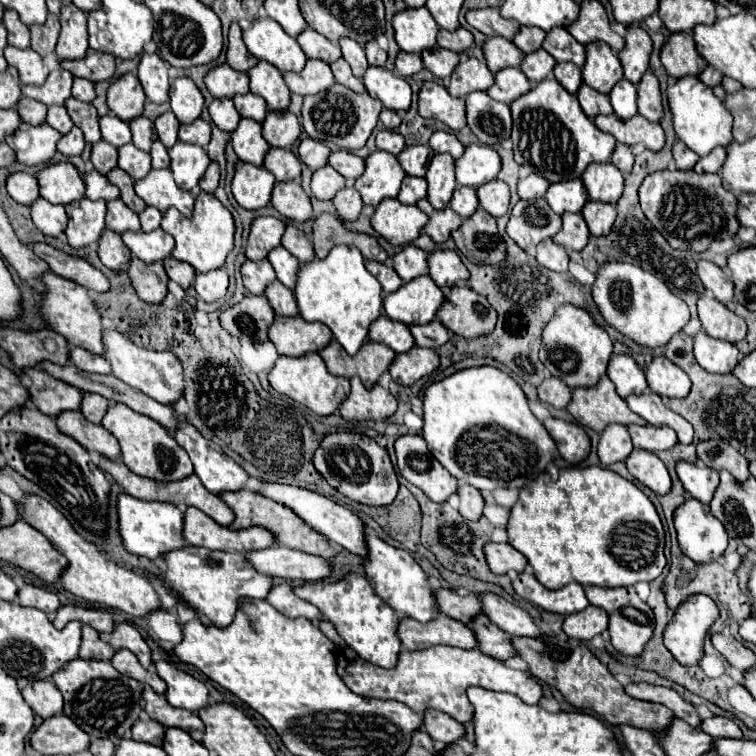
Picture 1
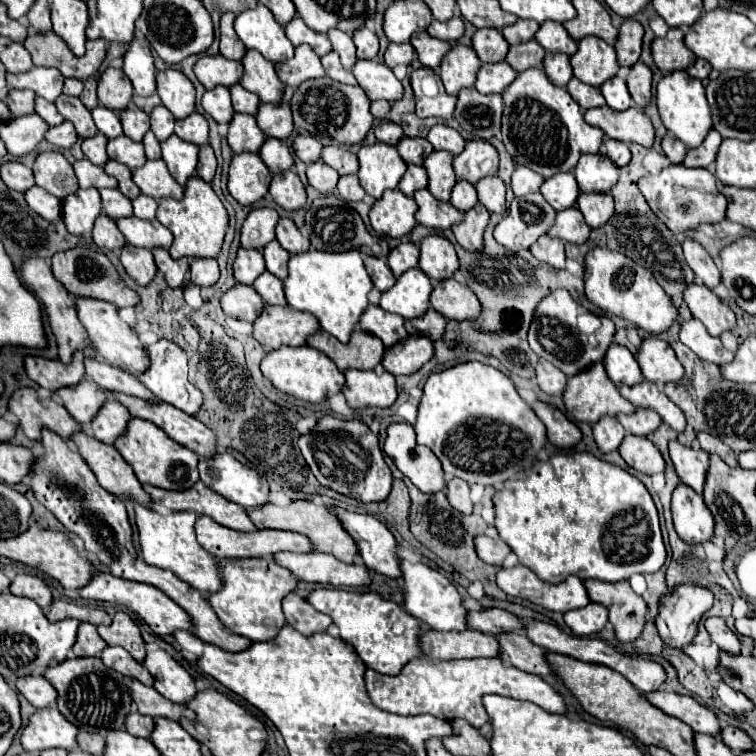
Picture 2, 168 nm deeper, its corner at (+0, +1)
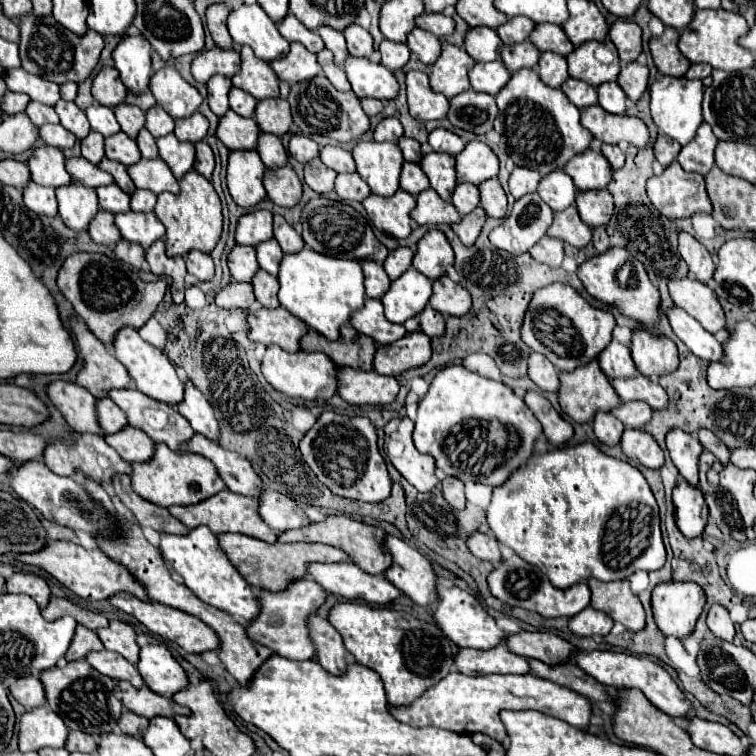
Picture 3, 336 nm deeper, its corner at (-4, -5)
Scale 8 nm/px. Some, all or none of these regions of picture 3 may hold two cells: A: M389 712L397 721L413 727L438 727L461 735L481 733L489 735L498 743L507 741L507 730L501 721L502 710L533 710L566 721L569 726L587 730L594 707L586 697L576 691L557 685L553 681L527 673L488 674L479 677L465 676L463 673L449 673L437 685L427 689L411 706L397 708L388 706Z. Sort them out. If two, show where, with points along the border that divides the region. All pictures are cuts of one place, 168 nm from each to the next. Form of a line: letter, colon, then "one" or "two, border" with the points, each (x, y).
A: one

